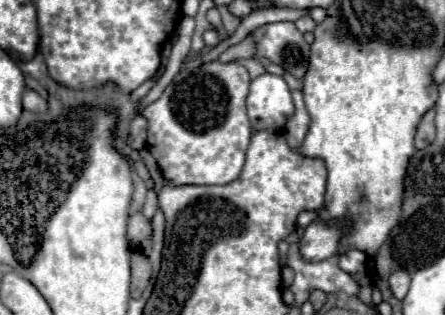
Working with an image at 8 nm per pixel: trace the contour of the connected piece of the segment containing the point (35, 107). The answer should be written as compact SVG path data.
M25 89L23 93L23 107L27 111L45 111L47 109L47 101L33 89Z

